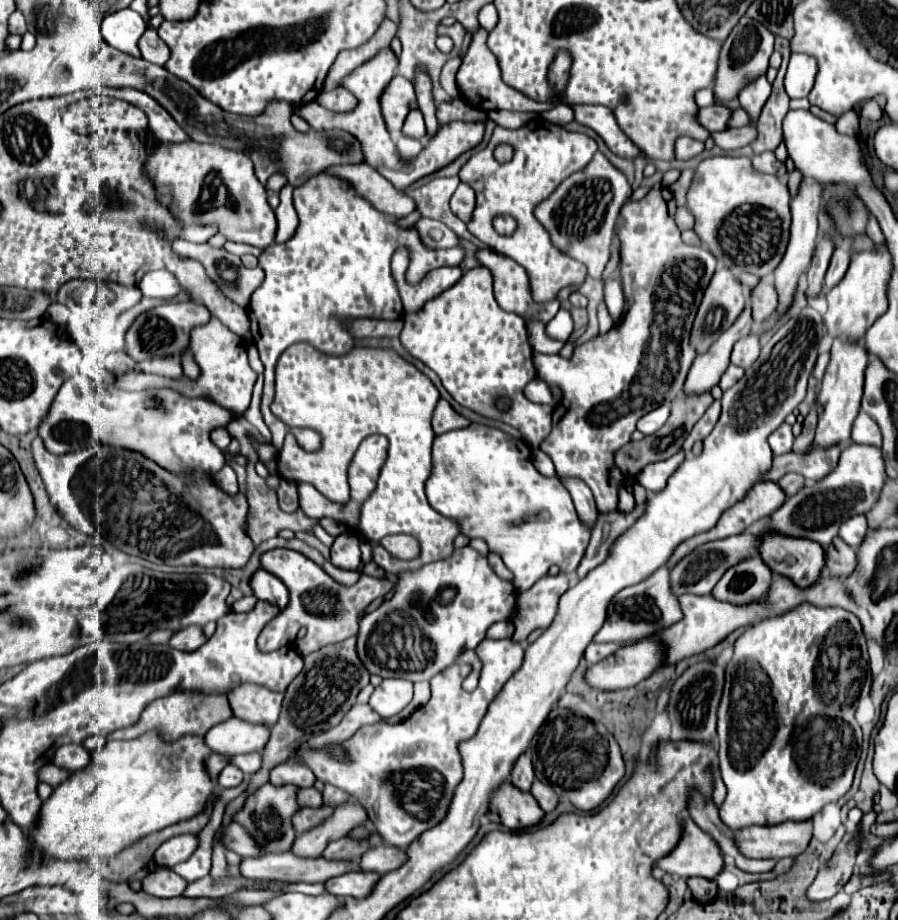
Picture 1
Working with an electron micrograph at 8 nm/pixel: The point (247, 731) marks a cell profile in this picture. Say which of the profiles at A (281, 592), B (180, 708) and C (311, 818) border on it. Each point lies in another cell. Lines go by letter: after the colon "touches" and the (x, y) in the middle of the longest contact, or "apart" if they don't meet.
A: apart
B: touches (217, 724)
C: apart

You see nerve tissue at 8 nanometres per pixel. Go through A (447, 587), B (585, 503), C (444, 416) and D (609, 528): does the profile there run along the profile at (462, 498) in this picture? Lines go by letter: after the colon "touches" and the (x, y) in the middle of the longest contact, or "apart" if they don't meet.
A: touches (514, 587)
B: touches (574, 506)
C: touches (453, 430)
D: touches (584, 552)

